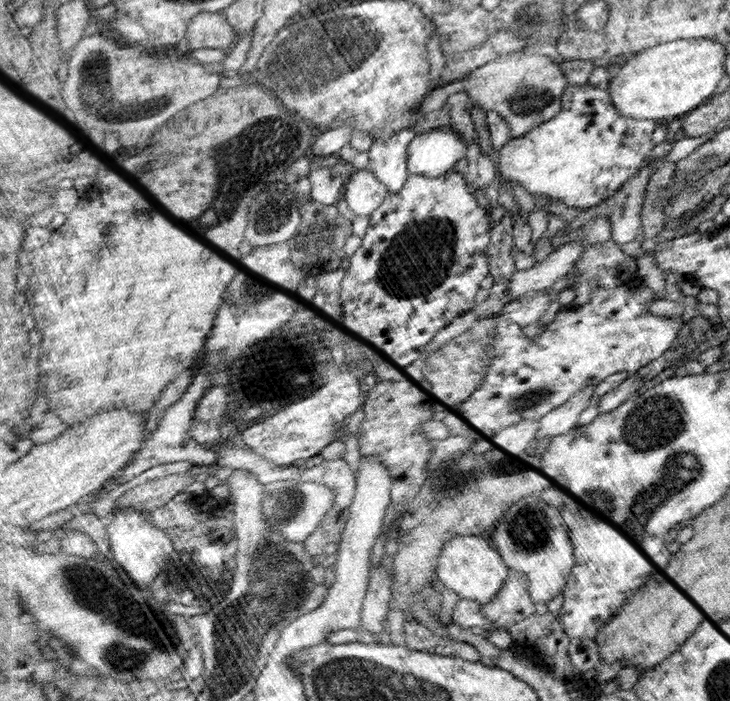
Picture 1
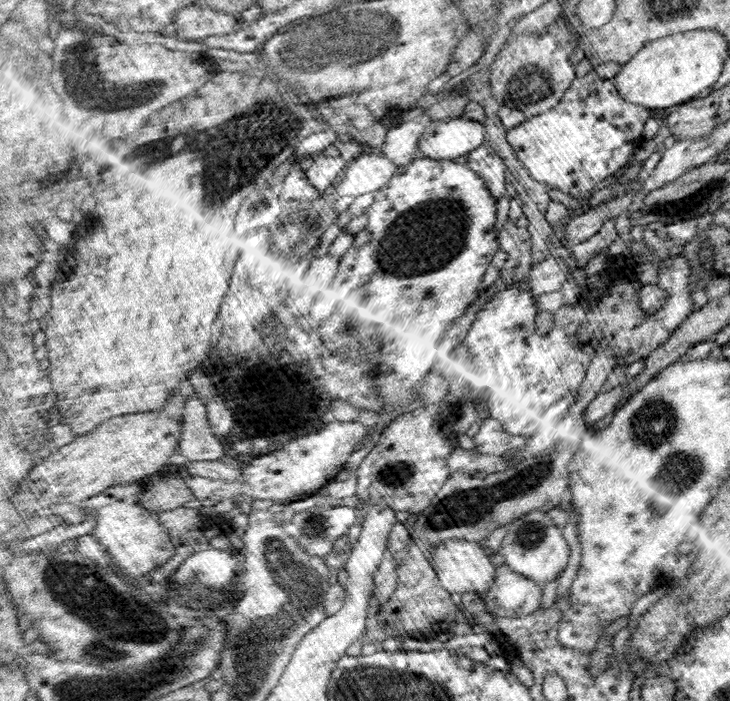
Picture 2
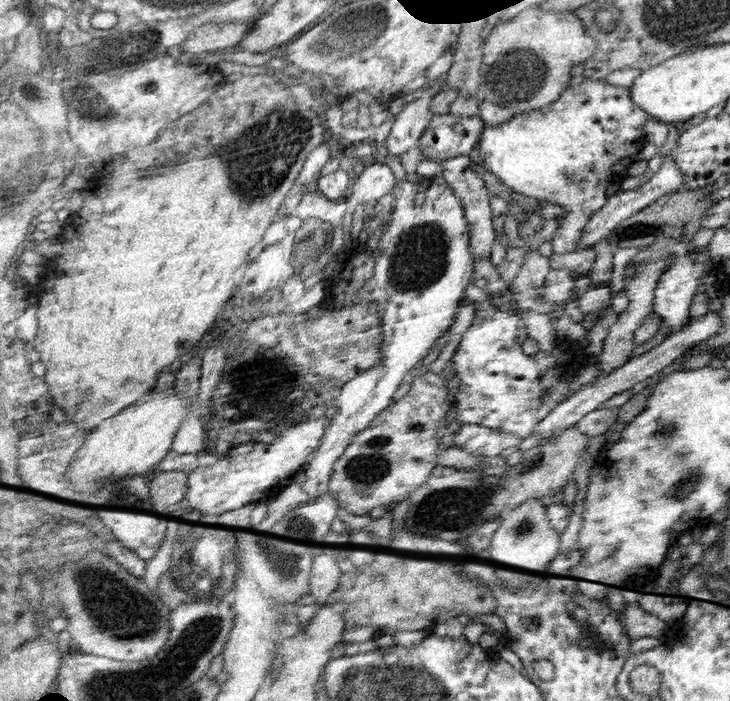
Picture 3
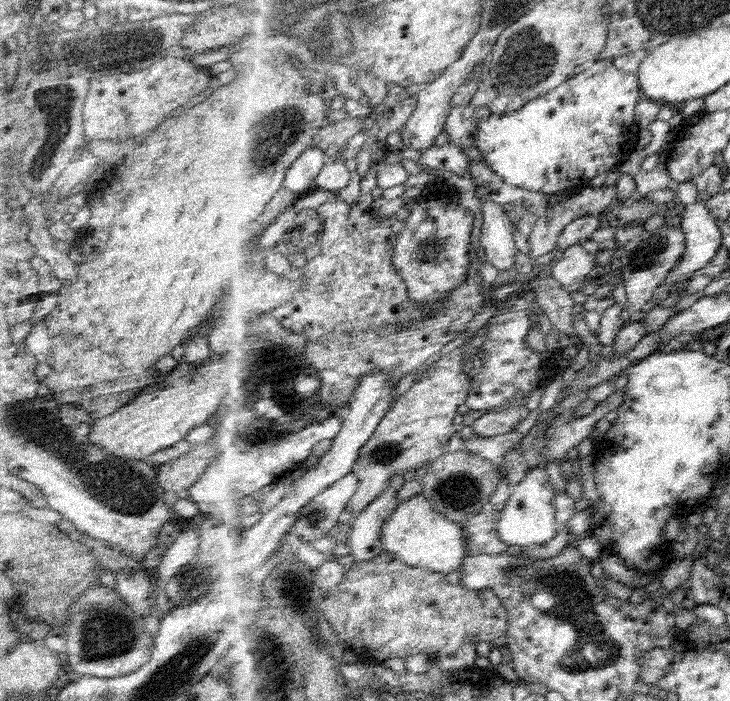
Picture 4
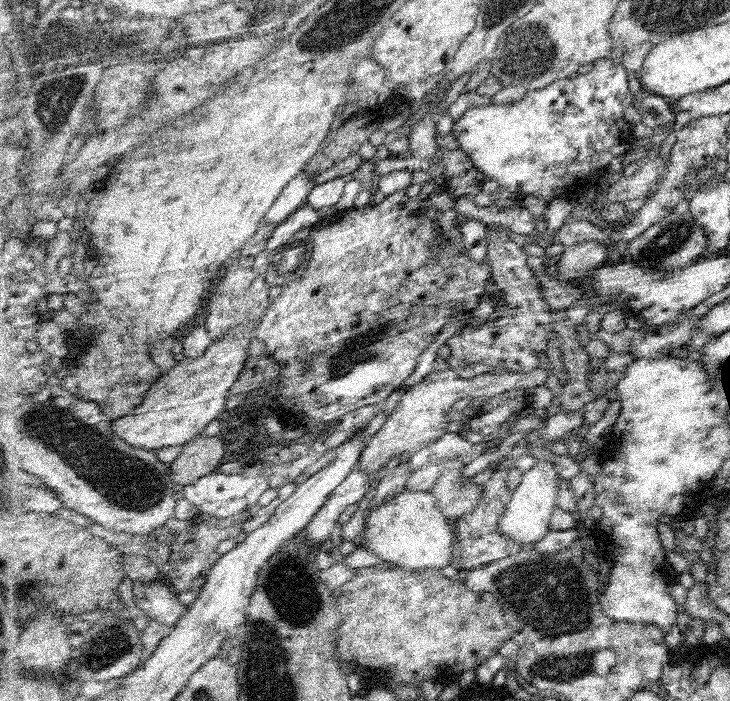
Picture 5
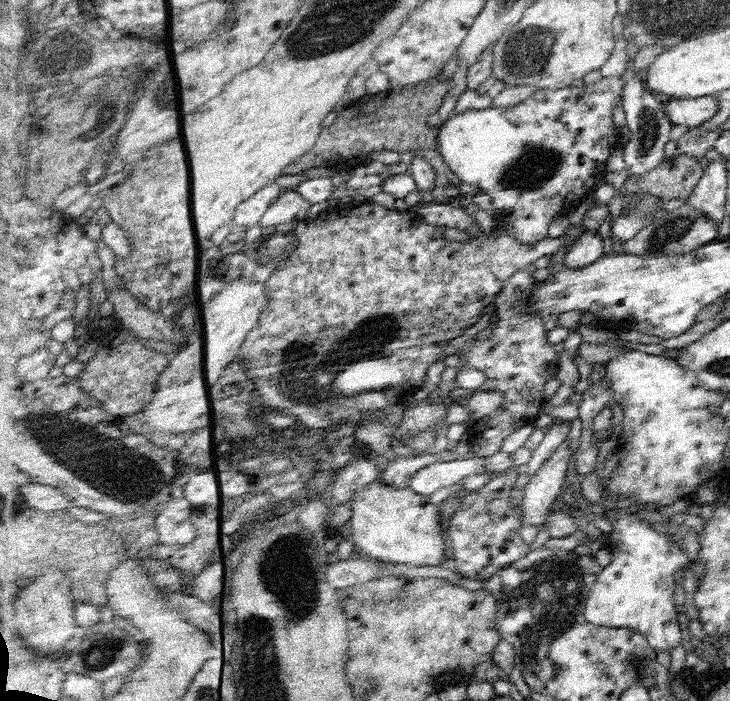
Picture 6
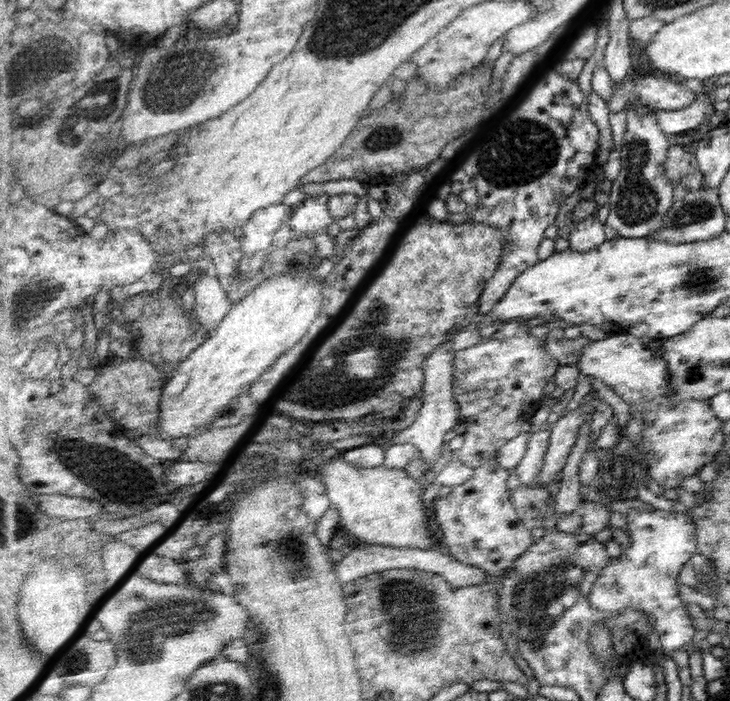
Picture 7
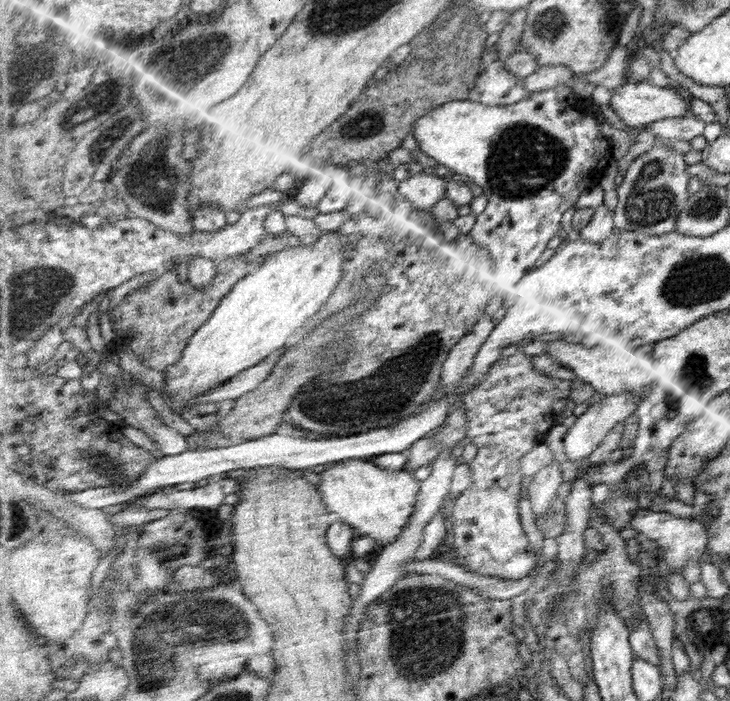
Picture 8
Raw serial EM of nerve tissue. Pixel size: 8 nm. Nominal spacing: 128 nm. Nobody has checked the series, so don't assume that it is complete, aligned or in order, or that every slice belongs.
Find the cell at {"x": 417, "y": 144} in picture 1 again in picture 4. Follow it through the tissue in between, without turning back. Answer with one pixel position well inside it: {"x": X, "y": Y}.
{"x": 463, "y": 123}

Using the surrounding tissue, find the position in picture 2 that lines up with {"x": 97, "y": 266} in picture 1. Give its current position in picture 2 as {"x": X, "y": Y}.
{"x": 101, "y": 300}

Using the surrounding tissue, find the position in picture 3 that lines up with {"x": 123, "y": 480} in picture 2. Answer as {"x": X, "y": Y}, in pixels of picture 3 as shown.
{"x": 122, "y": 486}

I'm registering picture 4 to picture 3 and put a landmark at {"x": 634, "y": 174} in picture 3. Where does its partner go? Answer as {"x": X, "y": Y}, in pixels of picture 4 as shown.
{"x": 634, "y": 162}

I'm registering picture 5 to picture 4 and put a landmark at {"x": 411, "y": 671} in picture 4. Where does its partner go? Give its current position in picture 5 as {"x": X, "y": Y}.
{"x": 412, "y": 680}

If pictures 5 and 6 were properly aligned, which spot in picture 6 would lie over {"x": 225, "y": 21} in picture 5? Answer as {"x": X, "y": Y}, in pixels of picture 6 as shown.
{"x": 211, "y": 23}

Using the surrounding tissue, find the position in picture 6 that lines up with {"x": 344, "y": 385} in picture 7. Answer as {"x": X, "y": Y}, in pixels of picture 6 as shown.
{"x": 347, "y": 394}

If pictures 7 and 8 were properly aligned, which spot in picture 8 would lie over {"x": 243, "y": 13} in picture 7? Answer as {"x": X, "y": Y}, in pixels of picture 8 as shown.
{"x": 231, "y": 5}

